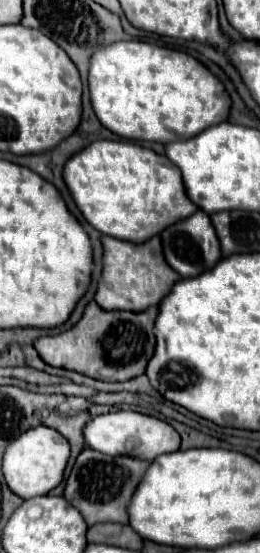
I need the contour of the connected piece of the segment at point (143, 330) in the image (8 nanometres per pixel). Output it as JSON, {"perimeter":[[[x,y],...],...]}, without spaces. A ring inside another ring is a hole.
{"perimeter":[[[91,301],[83,317],[75,327],[69,331],[63,331],[59,335],[43,335],[33,341],[33,347],[41,355],[41,359],[53,367],[71,369],[77,373],[83,373],[93,379],[101,381],[127,381],[131,377],[143,375],[145,365],[149,357],[153,355],[153,323],[151,323],[151,311],[153,311],[153,323],[157,317],[157,307],[149,307],[145,311],[105,311],[95,301]],[[91,347],[93,347],[93,373],[91,373]],[[109,375],[109,379],[107,379]]]}

